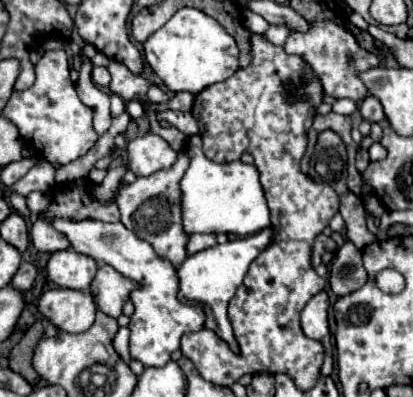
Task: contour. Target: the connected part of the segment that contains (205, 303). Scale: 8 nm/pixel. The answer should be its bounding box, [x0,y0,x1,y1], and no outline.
[176,229,272,353]

